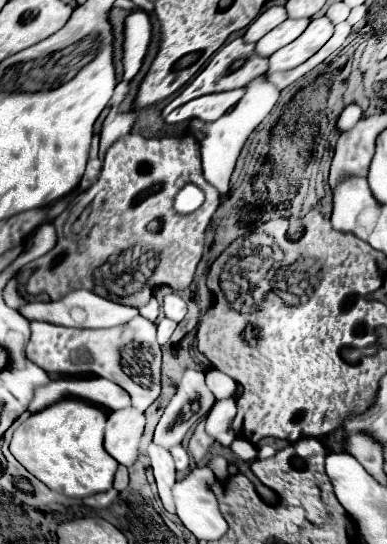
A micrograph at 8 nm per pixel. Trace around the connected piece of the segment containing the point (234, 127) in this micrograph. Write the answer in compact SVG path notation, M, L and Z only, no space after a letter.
M261 77L251 81L251 85L247 85L247 93L243 95L243 99L237 103L237 107L233 107L233 111L225 113L223 117L219 117L213 123L201 123L201 121L191 121L189 131L193 131L193 135L197 139L201 139L201 157L203 157L203 175L205 179L219 191L221 197L227 197L229 193L229 179L231 173L235 169L237 157L247 141L247 137L257 129L257 125L269 115L269 111L275 107L279 99L279 91L277 87L269 85L267 81L263 81Z

